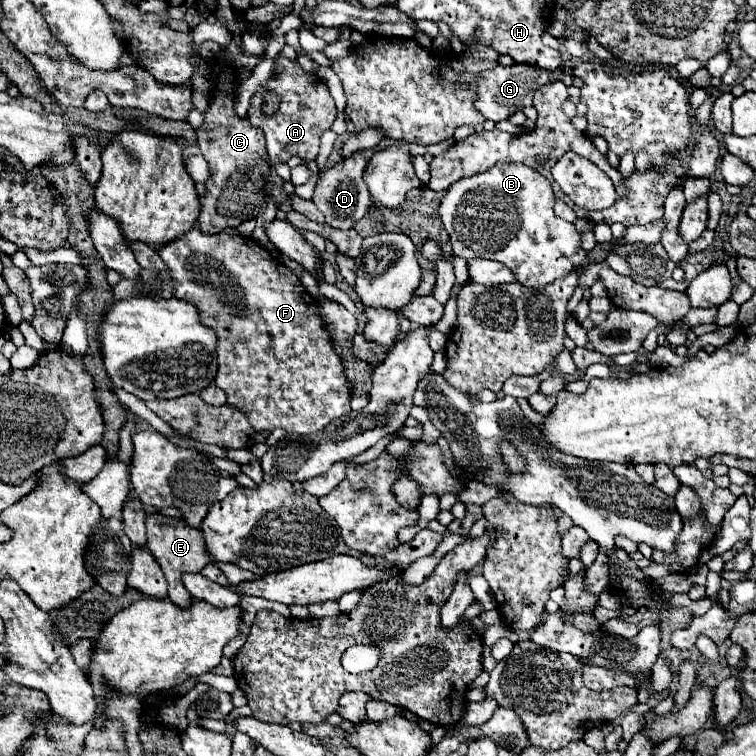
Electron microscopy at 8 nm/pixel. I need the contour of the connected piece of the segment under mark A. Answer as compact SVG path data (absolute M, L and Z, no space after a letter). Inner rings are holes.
M281 58L281 72L271 76L265 85L265 90L259 90L251 98L251 106L247 116L253 120L257 128L263 130L267 138L267 154L271 164L287 162L291 156L299 156L301 160L315 160L319 152L319 138L323 130L329 130L331 124L337 118L337 108L335 100L331 98L325 82L319 78L319 82L309 82L311 76L299 68L299 64L293 64L285 58ZM267 90L275 92L281 102L279 110L275 114L265 114L261 110L263 106L263 96Z

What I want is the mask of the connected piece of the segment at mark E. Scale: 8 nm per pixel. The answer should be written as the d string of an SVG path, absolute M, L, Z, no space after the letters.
M151 512L145 520L147 526L147 548L163 568L163 574L169 582L169 600L175 602L177 606L189 606L191 604L191 594L185 590L181 582L183 572L201 572L203 566L211 562L209 554L205 554L205 540L201 538L201 530L191 528L183 520L167 518L159 512Z

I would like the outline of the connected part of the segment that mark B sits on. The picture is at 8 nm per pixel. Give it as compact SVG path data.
M495 164L485 172L475 176L467 176L457 180L449 186L445 198L441 200L441 220L451 238L453 254L465 260L473 258L487 258L503 262L507 268L513 270L515 278L527 288L541 288L547 286L569 272L573 272L585 258L587 252L581 248L581 232L575 224L561 220L555 212L555 194L551 182L539 174L535 168L525 164Z

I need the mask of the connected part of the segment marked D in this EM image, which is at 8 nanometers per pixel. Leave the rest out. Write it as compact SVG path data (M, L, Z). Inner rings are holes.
M355 152L355 156L349 156L341 162L337 162L333 168L329 168L327 172L323 172L319 176L319 182L315 186L315 194L313 194L313 202L315 206L325 214L325 220L329 226L339 228L339 230L349 230L353 228L355 222L359 222L369 206L373 204L369 198L369 192L365 190L363 184L363 172L367 168L367 158L363 152Z

